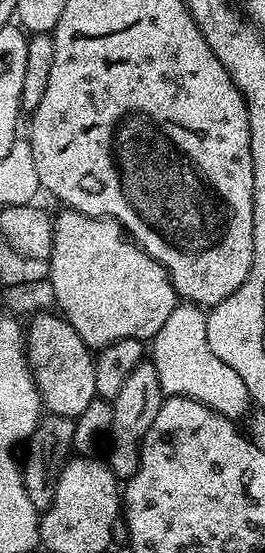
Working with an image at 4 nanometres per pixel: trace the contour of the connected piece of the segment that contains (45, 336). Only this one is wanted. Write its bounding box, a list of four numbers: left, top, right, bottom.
[23,313,98,415]

